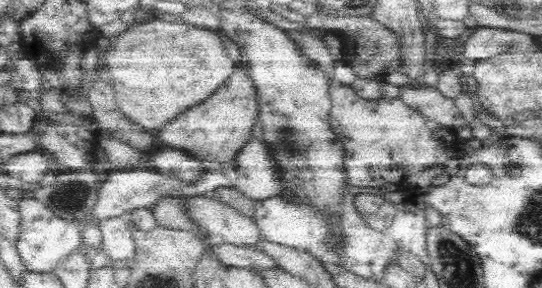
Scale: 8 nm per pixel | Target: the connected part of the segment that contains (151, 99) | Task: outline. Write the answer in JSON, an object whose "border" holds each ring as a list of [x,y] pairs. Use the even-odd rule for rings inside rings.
{"border":[[[166,17],[134,24],[129,30],[112,38],[110,49],[106,53],[106,64],[103,64],[105,69],[108,68],[104,76],[110,80],[116,104],[122,114],[130,122],[152,132],[164,128],[170,120],[174,120],[184,110],[192,108],[196,102],[208,98],[208,94],[212,94],[220,84],[224,84],[234,70],[234,62],[226,56],[225,39],[214,32]]]}

